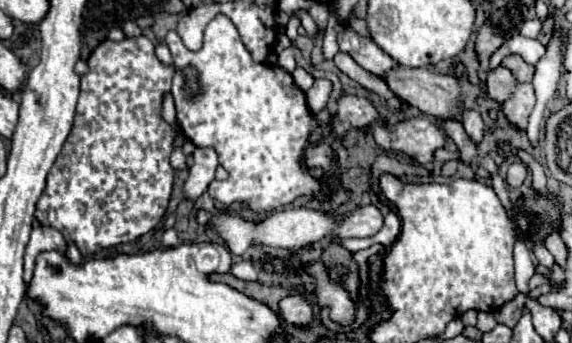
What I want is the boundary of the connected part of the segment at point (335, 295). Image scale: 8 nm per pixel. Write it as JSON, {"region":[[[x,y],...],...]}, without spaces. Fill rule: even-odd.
{"region":[[[315,264],[309,268],[309,274],[317,278],[315,294],[317,294],[319,306],[331,306],[331,320],[339,324],[351,324],[355,318],[355,304],[351,296],[339,284],[329,282],[325,266]]]}

